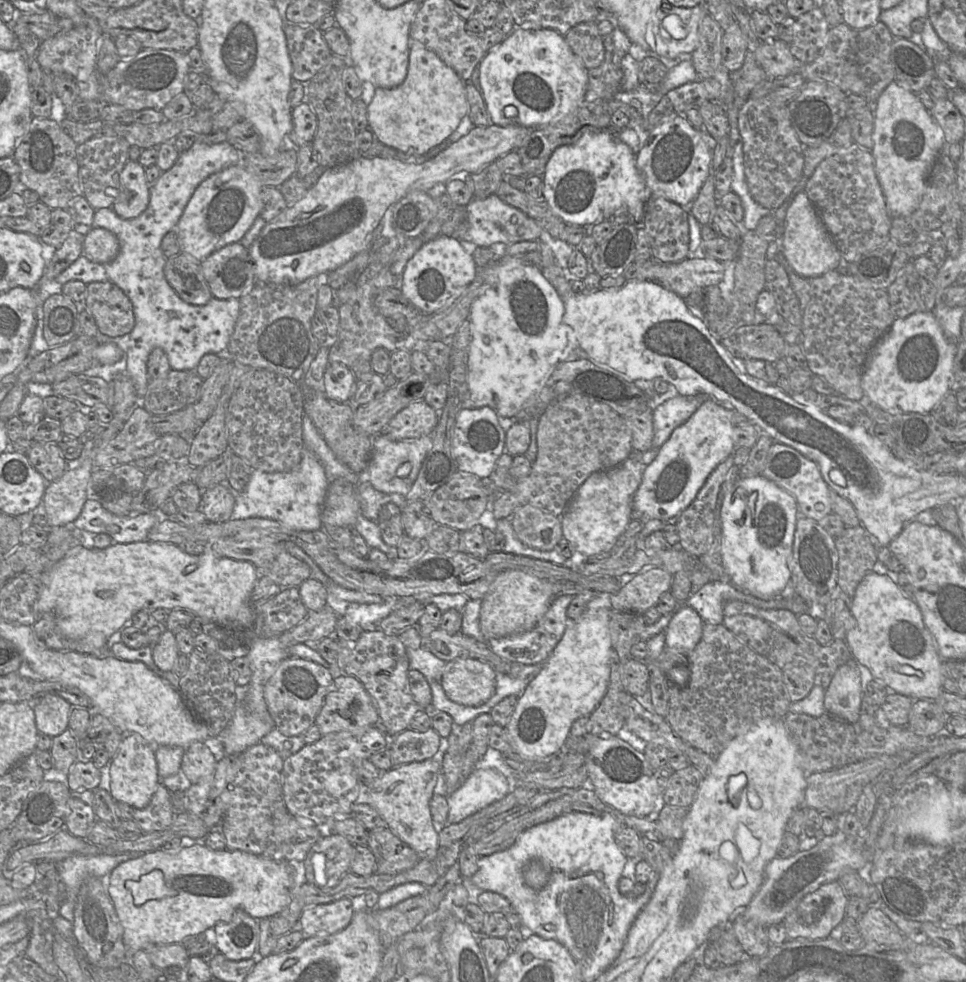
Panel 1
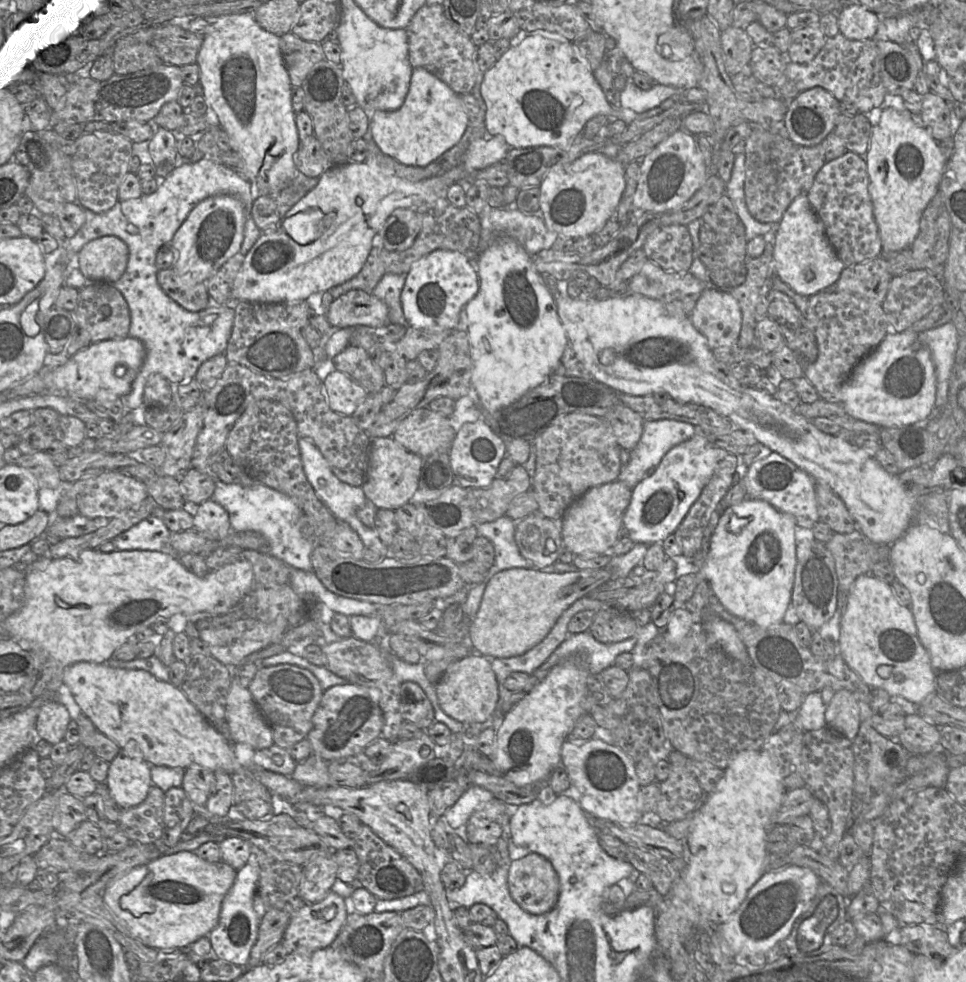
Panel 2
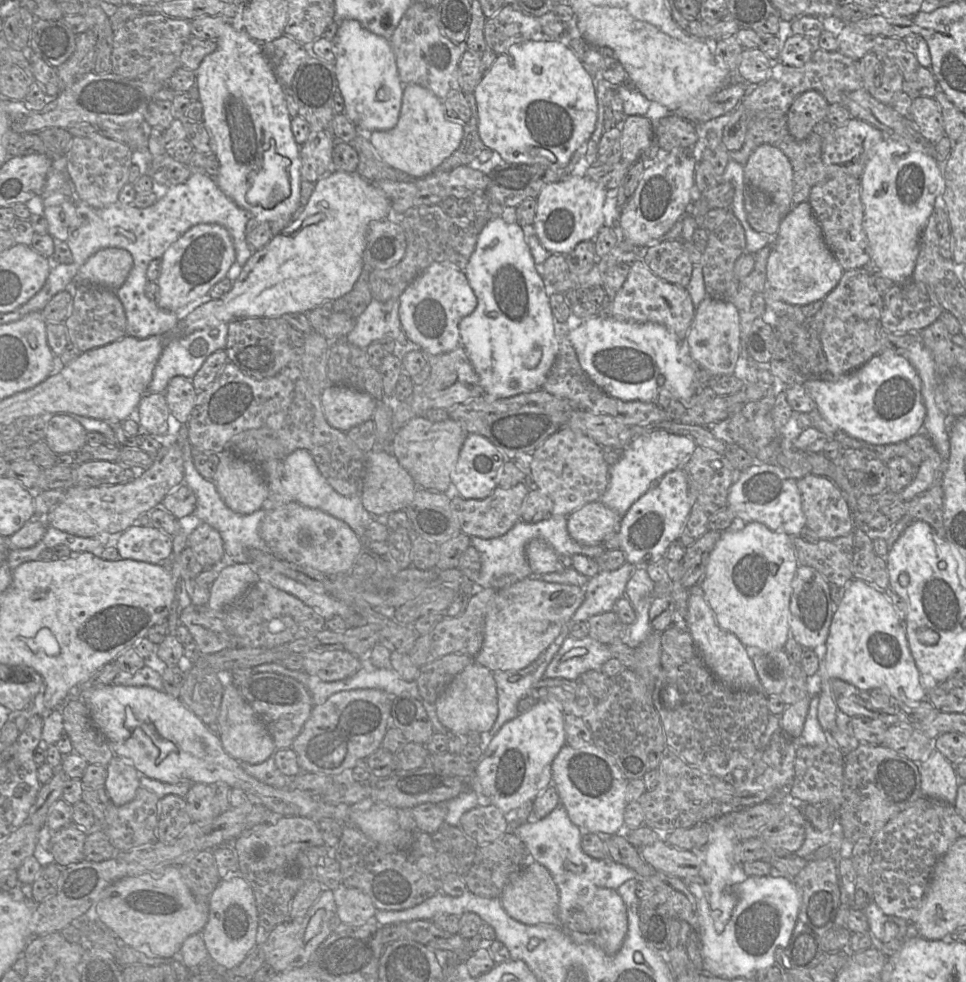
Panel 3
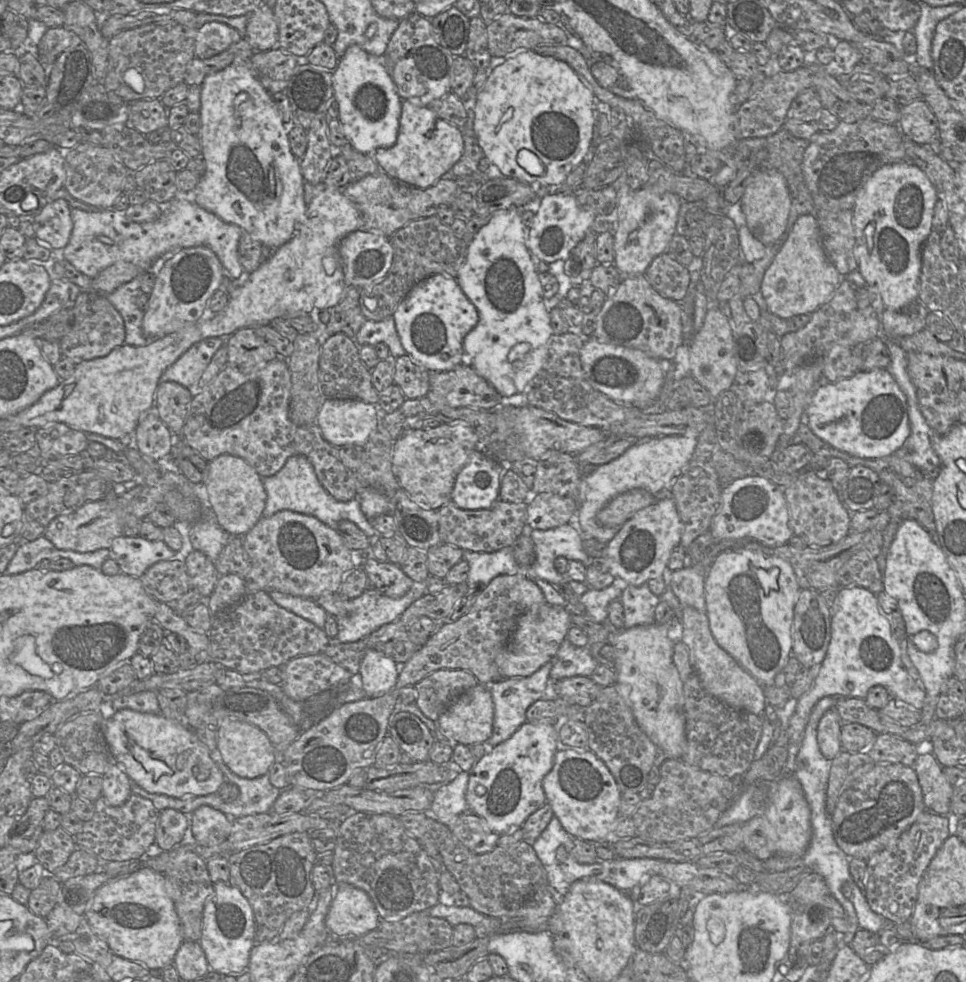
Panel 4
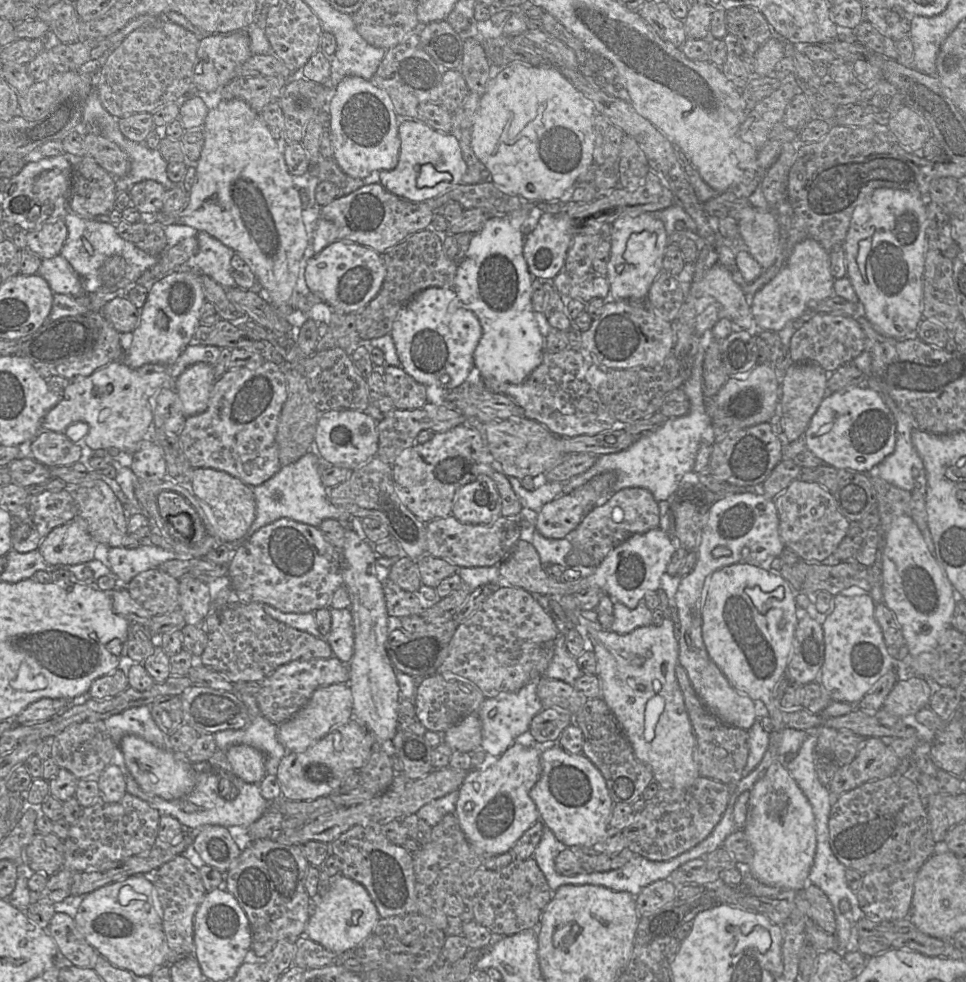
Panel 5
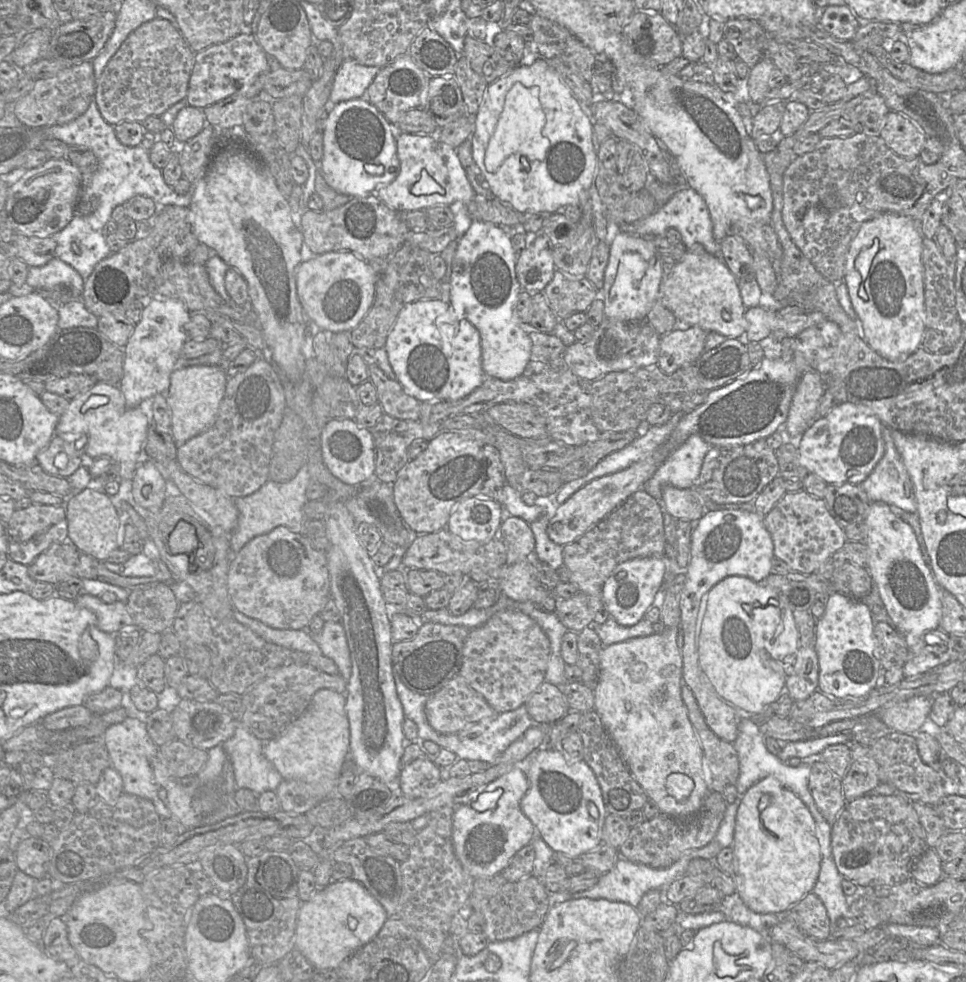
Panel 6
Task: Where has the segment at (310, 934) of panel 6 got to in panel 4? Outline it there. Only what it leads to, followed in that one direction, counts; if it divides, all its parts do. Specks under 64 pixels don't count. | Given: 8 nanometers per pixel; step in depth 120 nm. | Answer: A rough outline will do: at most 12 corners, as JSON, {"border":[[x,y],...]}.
{"border":[[338,883],[325,919],[337,939],[361,937],[379,925],[370,896]]}

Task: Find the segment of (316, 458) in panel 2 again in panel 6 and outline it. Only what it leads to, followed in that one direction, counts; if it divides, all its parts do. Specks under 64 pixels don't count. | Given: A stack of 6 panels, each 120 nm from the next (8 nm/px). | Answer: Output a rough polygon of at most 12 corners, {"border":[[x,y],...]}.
{"border":[[305,463],[285,483],[268,480],[235,498],[233,557],[278,526],[300,533],[311,482]]}

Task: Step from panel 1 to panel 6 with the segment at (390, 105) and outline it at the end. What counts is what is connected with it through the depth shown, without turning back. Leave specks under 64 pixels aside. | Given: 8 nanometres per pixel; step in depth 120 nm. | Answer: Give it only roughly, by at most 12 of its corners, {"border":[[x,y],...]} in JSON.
{"border":[[398,132],[399,174],[376,190],[397,212],[476,195],[456,149]]}

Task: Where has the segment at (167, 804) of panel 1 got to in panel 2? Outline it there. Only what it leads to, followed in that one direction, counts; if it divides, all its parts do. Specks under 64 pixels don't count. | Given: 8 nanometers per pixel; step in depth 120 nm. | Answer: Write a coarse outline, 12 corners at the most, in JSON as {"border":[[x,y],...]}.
{"border":[[152,785],[117,823],[131,843],[162,838],[165,792]]}

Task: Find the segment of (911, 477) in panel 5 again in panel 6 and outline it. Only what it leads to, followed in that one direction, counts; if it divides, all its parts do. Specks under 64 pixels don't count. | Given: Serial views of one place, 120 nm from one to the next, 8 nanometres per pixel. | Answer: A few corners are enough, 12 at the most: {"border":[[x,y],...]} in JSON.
{"border":[[883,427],[885,454],[860,485],[872,503],[917,512],[914,486]]}

